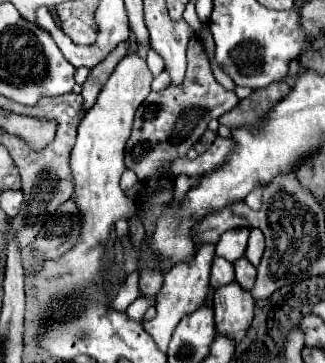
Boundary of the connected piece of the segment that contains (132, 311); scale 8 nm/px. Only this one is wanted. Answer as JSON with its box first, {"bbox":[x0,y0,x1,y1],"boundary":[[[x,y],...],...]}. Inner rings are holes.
{"bbox":[126,296,156,322],"boundary":[[[156,296],[151,297],[151,299],[139,297],[128,306],[126,314],[130,319],[141,322],[148,307],[150,305],[153,305],[155,303],[155,300]]]}

